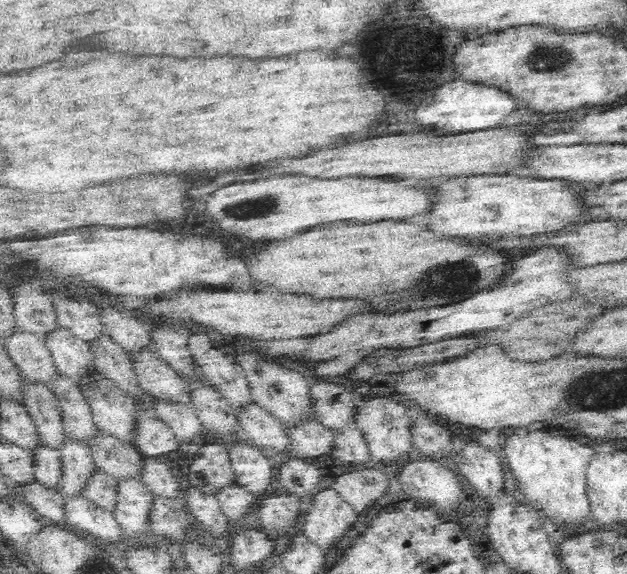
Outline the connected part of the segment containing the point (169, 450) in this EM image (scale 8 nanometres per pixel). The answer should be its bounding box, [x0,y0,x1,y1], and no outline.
[137,406,186,470]

